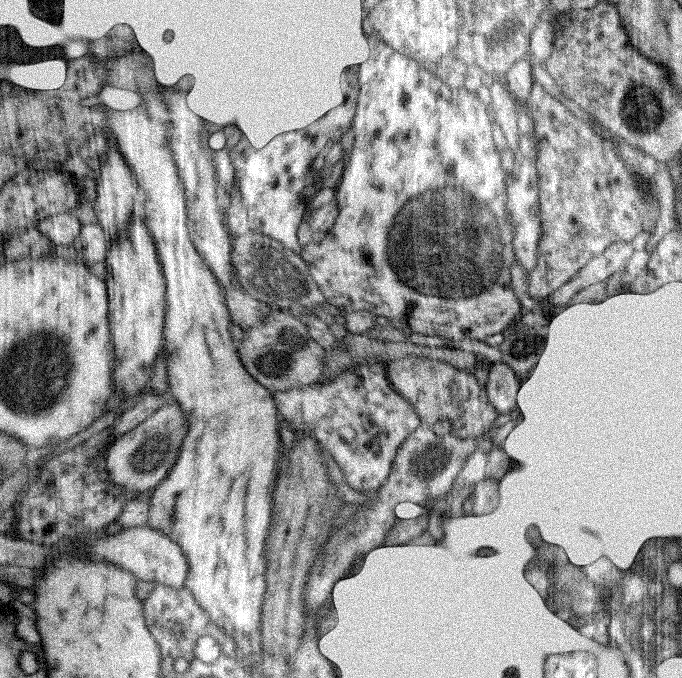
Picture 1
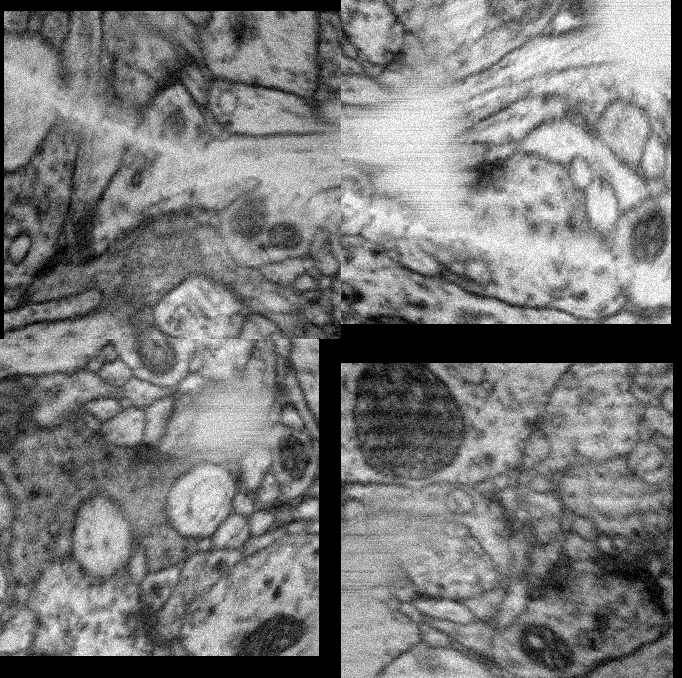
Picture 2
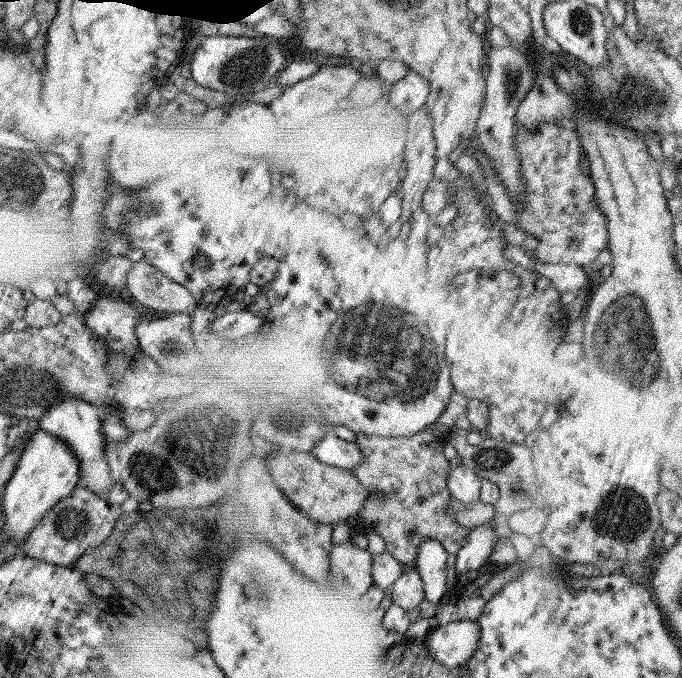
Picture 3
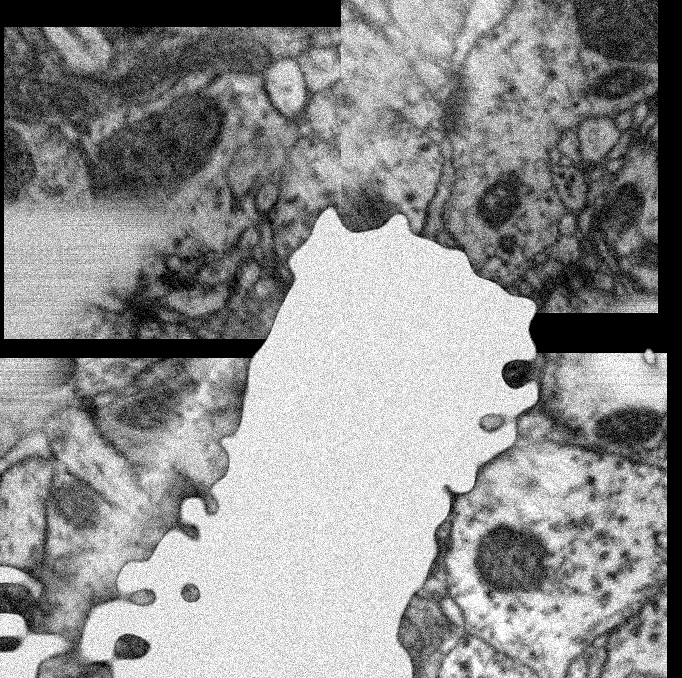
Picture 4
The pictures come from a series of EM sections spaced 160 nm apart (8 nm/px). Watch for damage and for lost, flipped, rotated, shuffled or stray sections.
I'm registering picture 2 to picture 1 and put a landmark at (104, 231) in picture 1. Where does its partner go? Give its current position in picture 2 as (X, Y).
(349, 78)

